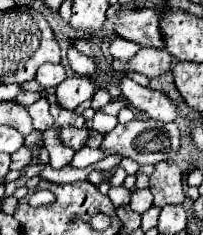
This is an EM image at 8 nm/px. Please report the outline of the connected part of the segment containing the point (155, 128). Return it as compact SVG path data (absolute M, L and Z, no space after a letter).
M132 120L128 124L118 124L112 132L104 134L102 146L100 146L106 154L120 154L126 158L136 160L138 164L156 164L160 160L168 160L172 158L178 148L180 148L180 130L174 122L164 124L158 120Z

